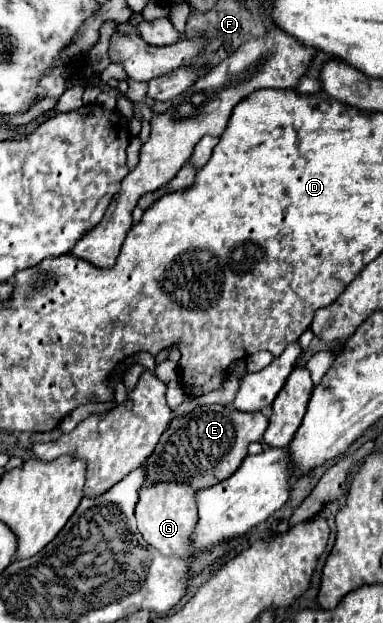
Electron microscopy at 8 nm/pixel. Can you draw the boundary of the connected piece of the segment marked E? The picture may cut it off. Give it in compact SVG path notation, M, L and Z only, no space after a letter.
M222 404L200 406L192 414L172 420L166 428L156 450L146 460L146 482L178 480L188 482L194 490L214 486L236 472L248 454L248 444L262 440L266 426L268 418L262 412L238 412Z

